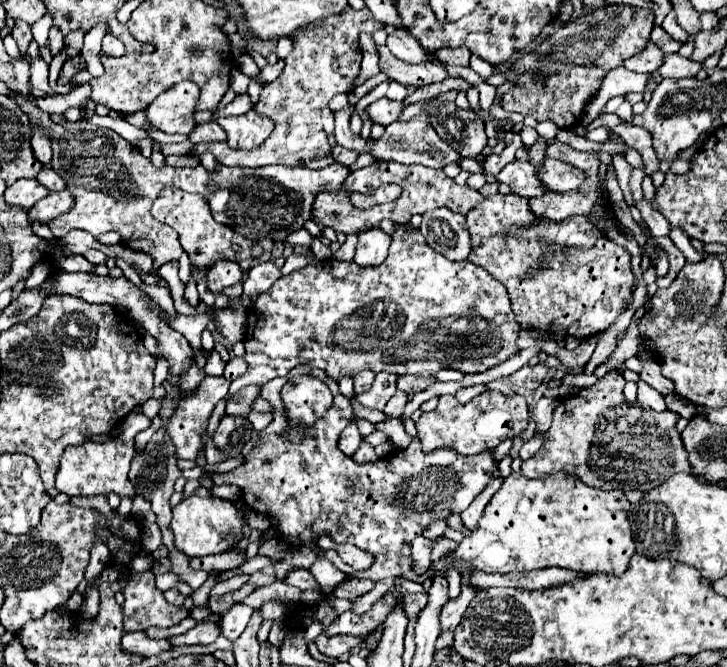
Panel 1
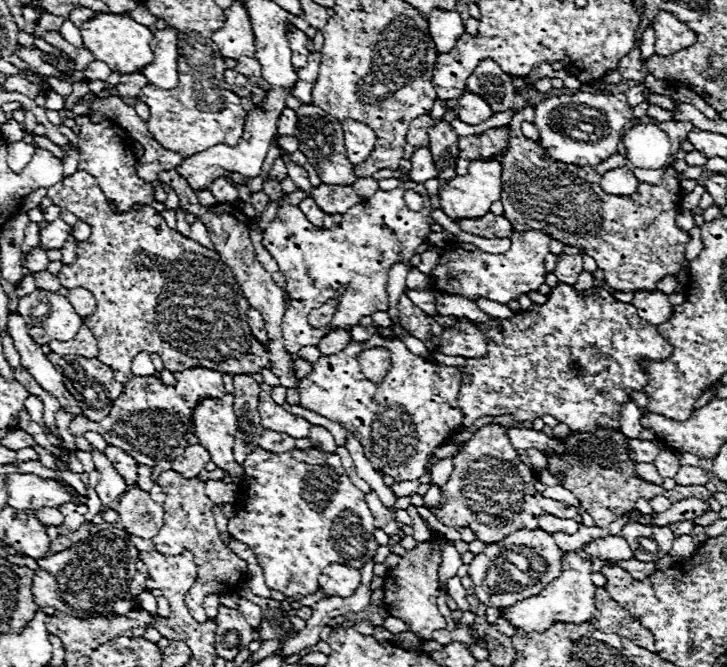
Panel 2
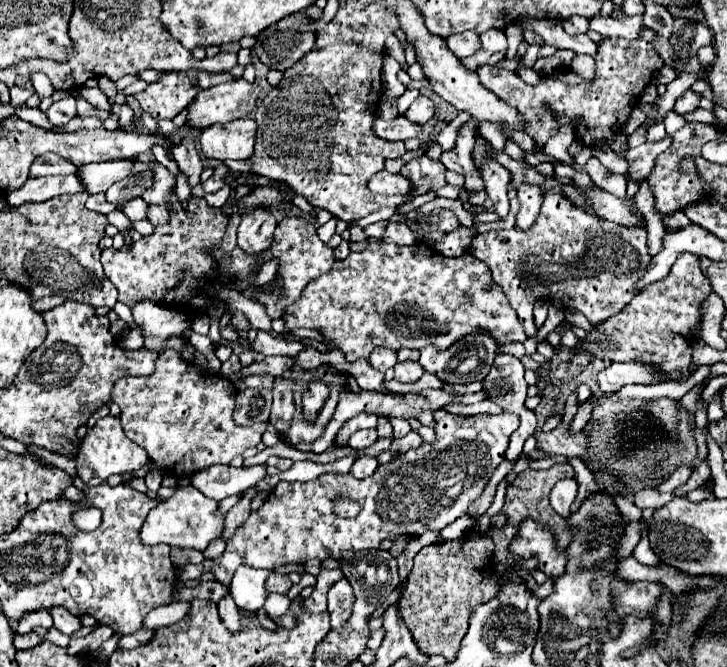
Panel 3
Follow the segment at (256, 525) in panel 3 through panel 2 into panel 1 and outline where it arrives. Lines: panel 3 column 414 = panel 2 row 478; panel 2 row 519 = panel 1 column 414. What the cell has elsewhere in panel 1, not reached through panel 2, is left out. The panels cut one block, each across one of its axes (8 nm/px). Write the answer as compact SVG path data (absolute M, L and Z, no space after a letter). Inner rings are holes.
M300 365L292 369L286 376L278 377L276 380L270 380L268 384L264 384L264 396L266 400L270 400L270 404L274 406L274 420L268 428L264 428L260 432L258 442L254 444L250 456L246 456L246 462L226 474L214 474L214 482L216 484L236 484L242 492L242 500L258 514L270 518L274 522L274 530L280 536L288 536L282 538L288 546L308 546L312 548L318 556L330 560L338 570L342 570L344 574L350 574L354 578L370 578L370 580L384 580L390 576L402 576L406 572L414 572L414 560L410 558L412 554L412 540L416 536L420 536L424 532L424 528L428 528L434 520L446 520L450 514L460 514L464 512L472 500L488 486L488 482L492 482L494 478L500 476L498 472L498 462L494 458L494 450L484 450L480 454L474 456L462 456L450 448L438 448L434 452L424 454L424 450L420 448L420 438L416 436L410 446L406 450L398 450L394 452L394 456L386 456L380 458L374 464L356 464L352 458L348 458L340 448L338 448L338 438L342 434L342 430L354 420L354 408L352 402L348 398L344 398L338 390L338 382L326 376L326 372L316 368L306 368L313 376L320 376L328 388L334 394L334 404L332 408L318 420L318 424L314 424L308 430L308 436L300 442L300 444L288 444L284 440L280 440L280 432L284 432L284 428L288 426L284 420L284 406L280 400L280 388L290 378L295 375L303 374L306 365ZM454 472L456 478L456 496L452 496L454 490L450 490L450 474ZM320 536L330 536L334 542L348 542L354 544L366 552L370 552L374 556L374 564L368 570L356 570L352 566L348 566L346 562L342 562L342 558L336 554L336 550L322 550L318 548L318 538Z

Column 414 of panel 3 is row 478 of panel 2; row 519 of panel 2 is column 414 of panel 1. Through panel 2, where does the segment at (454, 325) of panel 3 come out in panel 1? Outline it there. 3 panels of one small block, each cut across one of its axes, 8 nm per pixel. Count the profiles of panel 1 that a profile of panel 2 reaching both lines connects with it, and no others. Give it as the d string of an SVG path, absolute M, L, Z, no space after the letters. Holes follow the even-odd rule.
M398 228L392 234L390 254L380 266L364 268L354 264L354 260L344 262L330 258L328 262L308 264L278 278L268 292L260 294L252 308L252 316L248 316L244 340L248 370L230 384L230 396L244 386L264 386L272 378L286 376L300 364L322 368L334 380L354 376L362 370L384 370L392 374L436 374L444 368L462 370L466 374L484 372L520 352L520 330L522 326L514 318L506 288L482 266L468 260L450 260L432 250L418 230Z

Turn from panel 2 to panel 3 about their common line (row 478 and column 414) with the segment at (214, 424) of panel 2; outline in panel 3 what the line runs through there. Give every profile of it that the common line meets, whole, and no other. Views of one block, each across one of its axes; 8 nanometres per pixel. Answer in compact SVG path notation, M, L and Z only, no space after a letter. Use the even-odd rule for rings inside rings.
M390 222L386 226L386 232L382 236L382 242L394 242L394 244L414 244L416 234L402 222Z

